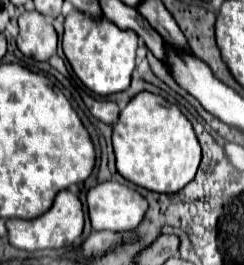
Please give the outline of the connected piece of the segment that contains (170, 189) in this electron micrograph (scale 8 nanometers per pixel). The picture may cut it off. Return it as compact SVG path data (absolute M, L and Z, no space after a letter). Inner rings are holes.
M150 92L136 94L120 112L112 132L112 146L118 172L132 184L158 194L174 194L194 180L202 156L194 128L178 106Z

